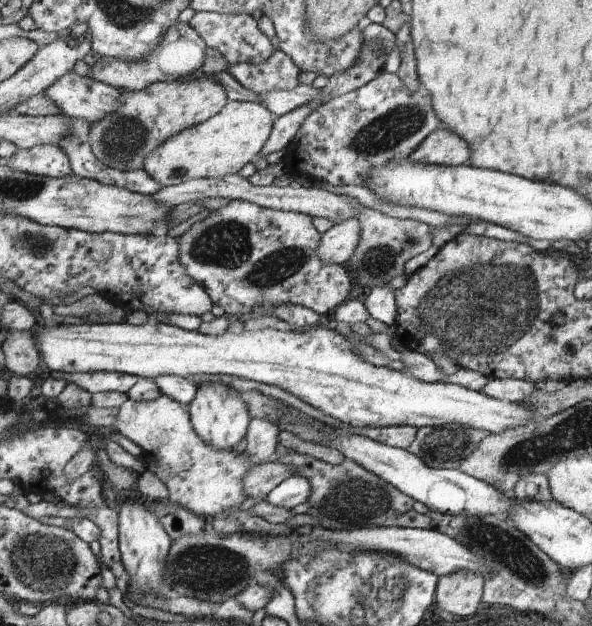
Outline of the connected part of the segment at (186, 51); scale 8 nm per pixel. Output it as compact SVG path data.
M177 21L173 27L169 27L161 45L155 51L151 51L145 61L125 61L117 57L103 56L93 67L90 67L89 78L116 87L121 91L141 91L154 83L181 80L201 71L205 63L207 46L205 38L190 22Z

